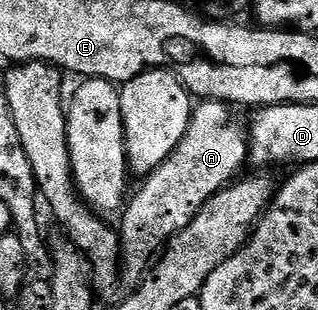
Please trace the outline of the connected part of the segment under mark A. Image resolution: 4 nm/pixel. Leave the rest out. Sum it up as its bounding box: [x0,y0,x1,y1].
[121,101,249,288]

